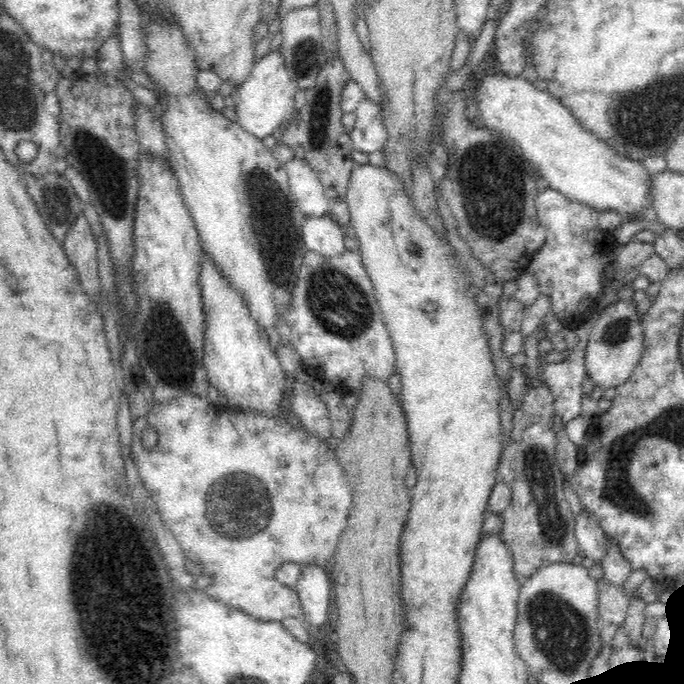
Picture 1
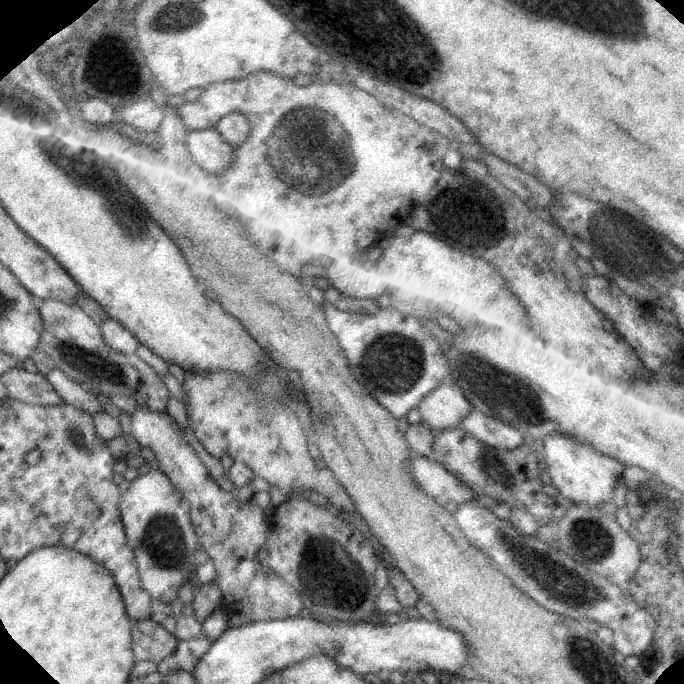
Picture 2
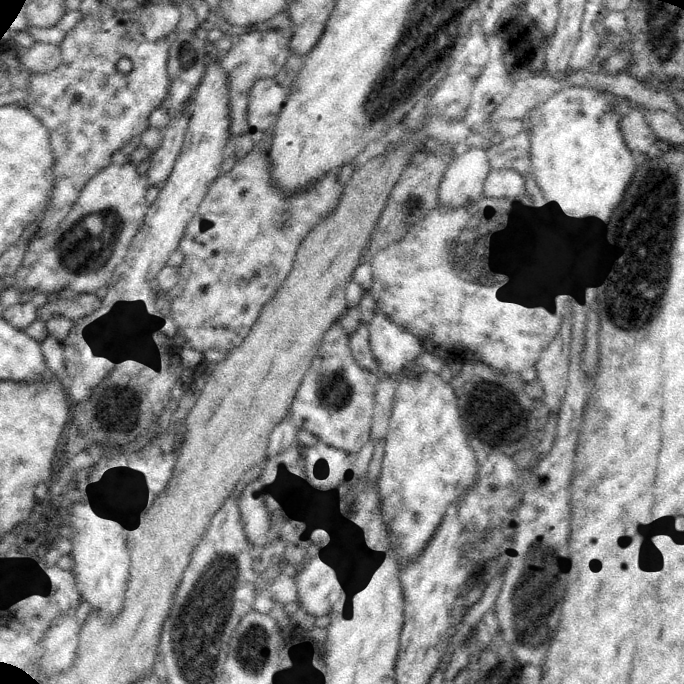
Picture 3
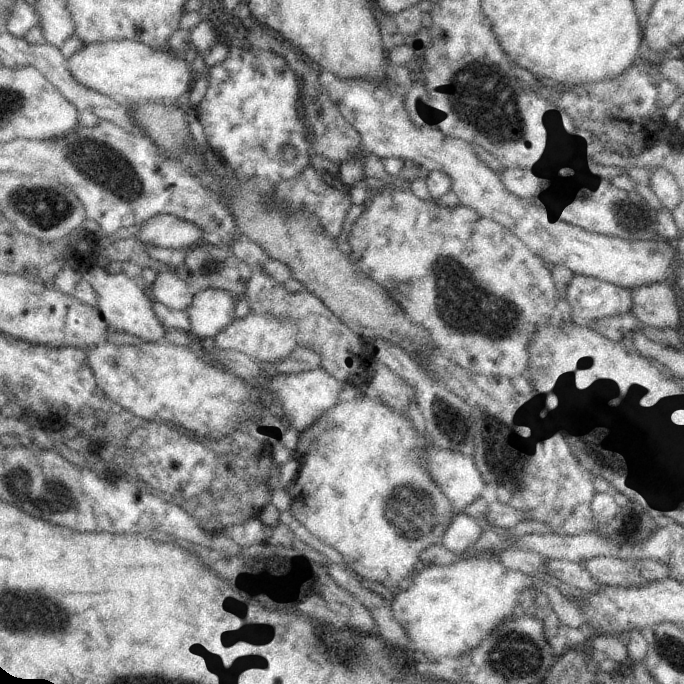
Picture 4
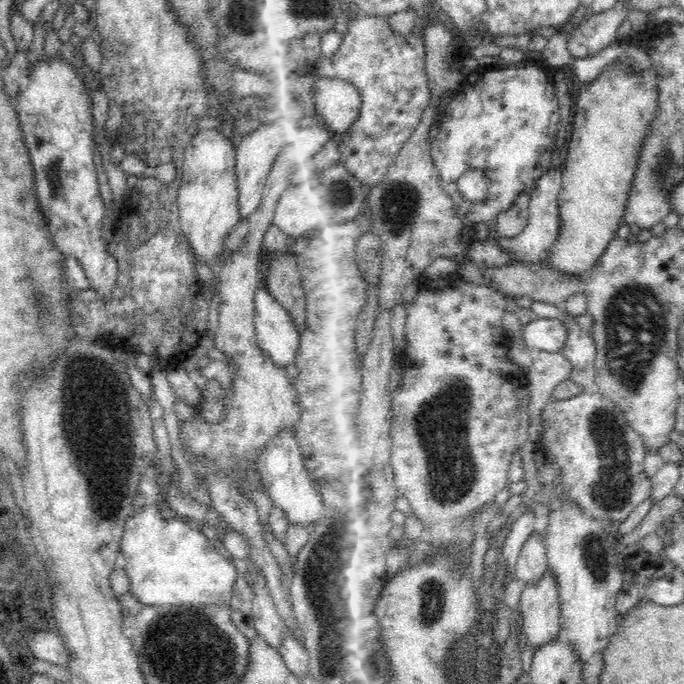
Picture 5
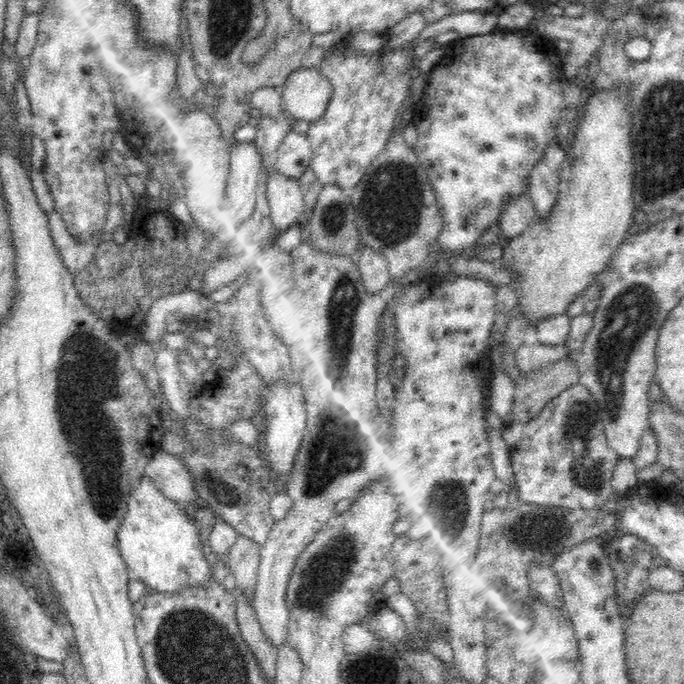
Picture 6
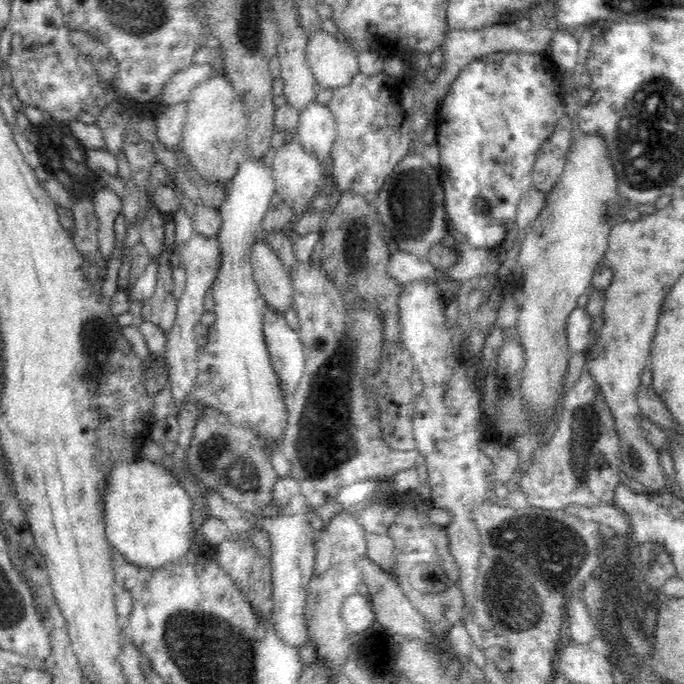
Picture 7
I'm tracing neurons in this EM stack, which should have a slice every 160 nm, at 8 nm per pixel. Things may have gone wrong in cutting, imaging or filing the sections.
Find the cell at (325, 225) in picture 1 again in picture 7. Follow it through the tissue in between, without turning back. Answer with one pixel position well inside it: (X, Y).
(297, 176)

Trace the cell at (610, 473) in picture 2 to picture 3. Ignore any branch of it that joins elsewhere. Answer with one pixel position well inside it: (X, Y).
(323, 579)

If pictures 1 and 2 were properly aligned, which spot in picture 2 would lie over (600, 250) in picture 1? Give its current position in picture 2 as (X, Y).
(228, 593)

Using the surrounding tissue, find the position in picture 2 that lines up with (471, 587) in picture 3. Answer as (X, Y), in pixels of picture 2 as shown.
(611, 310)

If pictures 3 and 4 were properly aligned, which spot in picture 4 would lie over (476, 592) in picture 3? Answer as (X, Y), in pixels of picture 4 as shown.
(75, 440)

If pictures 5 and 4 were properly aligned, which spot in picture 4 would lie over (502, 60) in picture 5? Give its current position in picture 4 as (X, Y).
(193, 64)

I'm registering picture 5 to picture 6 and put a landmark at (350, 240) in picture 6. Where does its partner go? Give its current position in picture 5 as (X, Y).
(355, 234)

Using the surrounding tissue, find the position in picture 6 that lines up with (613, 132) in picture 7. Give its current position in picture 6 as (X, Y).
(624, 120)

